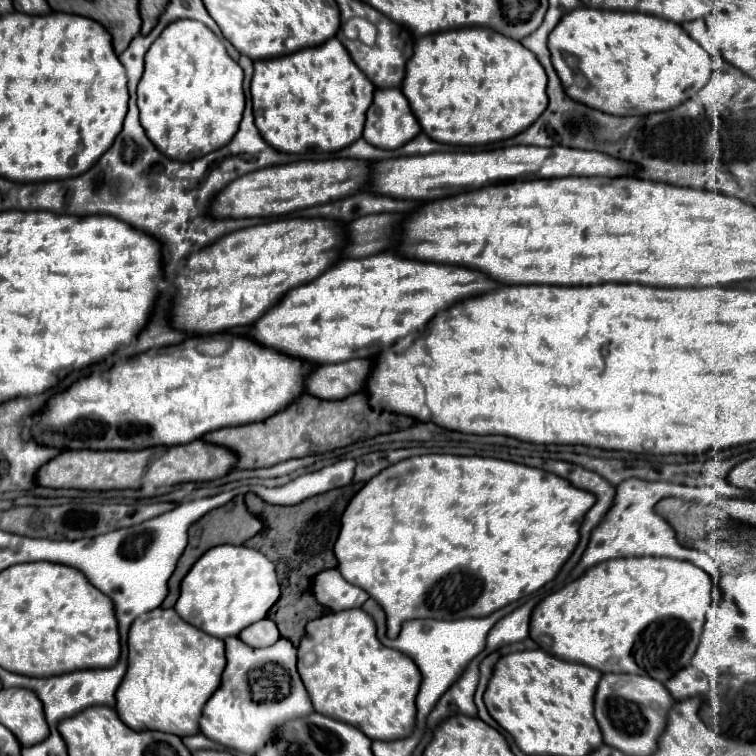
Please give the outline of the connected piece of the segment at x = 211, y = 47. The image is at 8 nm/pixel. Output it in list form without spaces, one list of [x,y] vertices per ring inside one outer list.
[[[176,20],[164,28],[146,52],[146,70],[138,84],[140,124],[146,136],[172,160],[196,160],[226,146],[238,130],[244,112],[244,72],[228,56],[222,40],[198,20]]]

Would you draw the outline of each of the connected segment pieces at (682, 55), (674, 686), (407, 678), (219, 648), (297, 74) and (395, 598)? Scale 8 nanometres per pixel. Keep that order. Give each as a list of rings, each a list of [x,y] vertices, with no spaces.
[[[576,8],[550,32],[548,48],[566,94],[616,116],[676,108],[710,80],[708,52],[680,24],[640,12]]]
[[[686,666],[686,670],[678,670],[678,674],[674,674],[664,686],[668,688],[668,692],[676,702],[680,702],[682,698],[694,698],[698,694],[710,692],[706,674],[702,674],[694,666]]]
[[[362,608],[312,620],[298,646],[298,658],[298,672],[316,712],[356,726],[370,740],[398,740],[412,734],[422,674],[410,656],[380,644],[374,618]]]
[[[156,608],[136,618],[128,636],[128,672],[116,692],[116,710],[126,726],[132,730],[160,730],[180,738],[200,734],[200,714],[208,698],[220,686],[226,668],[224,640],[204,634],[202,630],[184,622],[176,610]]]
[[[338,38],[288,56],[256,60],[250,84],[256,128],[272,148],[288,154],[338,152],[356,142],[374,90]]]
[[[428,454],[406,458],[388,466],[378,476],[374,476],[366,486],[350,500],[348,508],[342,514],[342,528],[340,536],[334,544],[334,554],[338,558],[340,574],[354,586],[366,590],[386,612],[388,616],[388,636],[398,638],[398,630],[402,622],[414,618],[436,618],[436,620],[450,620],[450,618],[482,618],[492,614],[510,602],[516,602],[532,592],[540,590],[544,584],[554,580],[560,568],[568,562],[572,552],[578,546],[578,522],[582,522],[582,514],[594,506],[594,494],[586,490],[578,490],[570,486],[566,478],[550,474],[540,468],[530,468],[506,460],[496,458],[480,458],[480,456],[458,456],[452,454]]]

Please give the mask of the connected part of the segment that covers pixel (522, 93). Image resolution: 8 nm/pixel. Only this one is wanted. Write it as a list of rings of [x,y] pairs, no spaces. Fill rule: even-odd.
[[[486,26],[446,30],[418,38],[414,54],[406,64],[402,92],[408,98],[414,116],[422,122],[422,130],[442,144],[474,146],[506,140],[526,130],[548,106],[546,72],[542,70],[542,64],[518,40],[506,38]]]

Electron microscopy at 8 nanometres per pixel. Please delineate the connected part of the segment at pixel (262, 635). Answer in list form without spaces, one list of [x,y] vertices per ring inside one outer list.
[[[264,618],[248,626],[246,630],[242,630],[238,638],[242,638],[242,642],[246,642],[248,646],[258,648],[258,646],[272,646],[274,642],[278,642],[280,632],[278,632],[278,626],[270,618]]]

